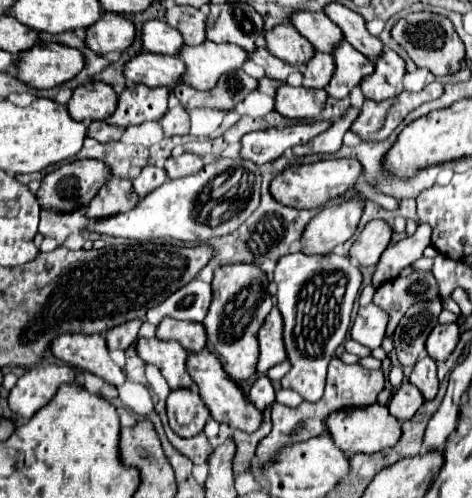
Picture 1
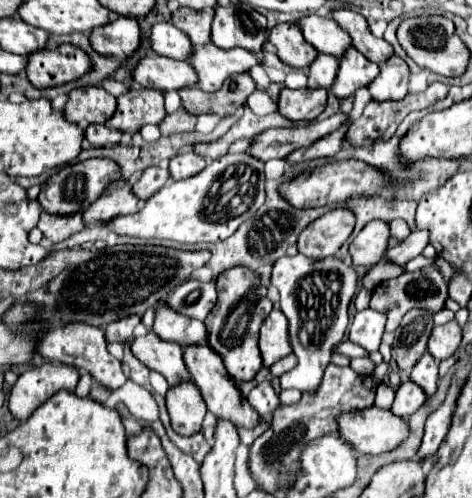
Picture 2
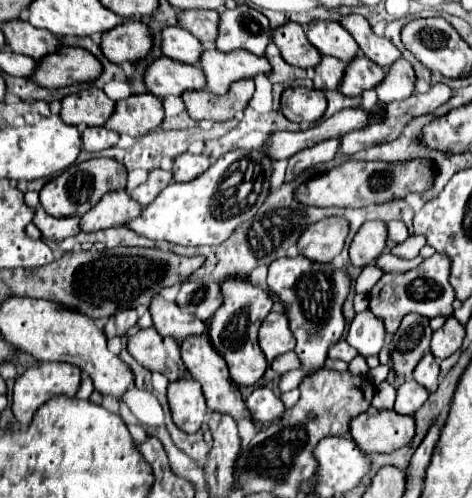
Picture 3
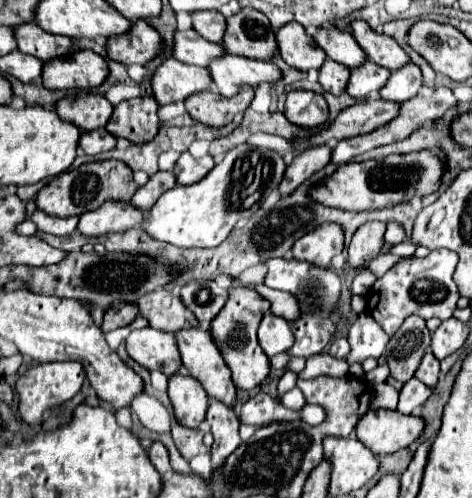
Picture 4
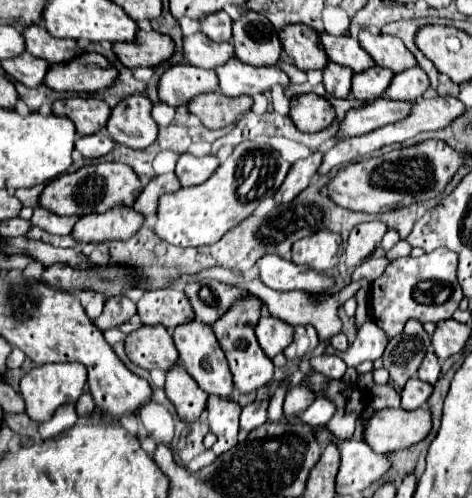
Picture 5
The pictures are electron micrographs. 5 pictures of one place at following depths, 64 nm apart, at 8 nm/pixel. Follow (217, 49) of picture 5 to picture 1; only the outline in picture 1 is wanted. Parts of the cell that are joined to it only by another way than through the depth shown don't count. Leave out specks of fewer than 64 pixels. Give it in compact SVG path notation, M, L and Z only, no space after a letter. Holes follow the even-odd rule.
M150 20L142 28L142 46L148 52L154 54L168 54L168 56L178 56L184 40L176 28L162 20Z

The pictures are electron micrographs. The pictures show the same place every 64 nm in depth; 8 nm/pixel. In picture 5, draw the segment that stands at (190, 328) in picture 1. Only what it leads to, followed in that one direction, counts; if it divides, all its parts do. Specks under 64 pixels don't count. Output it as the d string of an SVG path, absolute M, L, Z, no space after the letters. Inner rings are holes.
M176 288L144 292L138 300L138 316L142 324L162 324L170 332L178 324L194 320L188 296Z

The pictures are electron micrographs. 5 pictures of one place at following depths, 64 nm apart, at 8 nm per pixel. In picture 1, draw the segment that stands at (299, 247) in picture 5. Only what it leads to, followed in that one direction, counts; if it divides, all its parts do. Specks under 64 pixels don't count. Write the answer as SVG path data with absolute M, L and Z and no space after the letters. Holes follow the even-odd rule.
M348 200L338 206L324 206L306 226L300 244L304 254L326 256L338 244L344 244L354 232L362 216L360 200Z

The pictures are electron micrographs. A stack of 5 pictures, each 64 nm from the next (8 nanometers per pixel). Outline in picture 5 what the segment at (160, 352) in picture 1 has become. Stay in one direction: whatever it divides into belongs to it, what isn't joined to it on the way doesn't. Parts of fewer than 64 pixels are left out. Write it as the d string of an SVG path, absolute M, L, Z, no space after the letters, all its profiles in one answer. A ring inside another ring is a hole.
M160 324L156 326L142 326L126 336L126 354L132 364L152 370L170 370L176 360L178 352L172 342L172 336Z

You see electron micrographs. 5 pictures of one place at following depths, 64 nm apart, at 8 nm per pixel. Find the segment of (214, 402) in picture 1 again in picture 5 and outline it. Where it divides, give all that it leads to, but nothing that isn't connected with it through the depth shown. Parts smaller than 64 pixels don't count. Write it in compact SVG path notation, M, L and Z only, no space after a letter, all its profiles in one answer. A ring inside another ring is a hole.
M192 320L186 324L176 326L174 330L174 344L178 348L180 354L180 362L184 364L186 372L198 382L198 386L208 392L208 394L218 394L218 396L228 396L232 392L232 374L226 362L226 356L216 340L216 334L212 330L210 324L200 322L200 320Z

